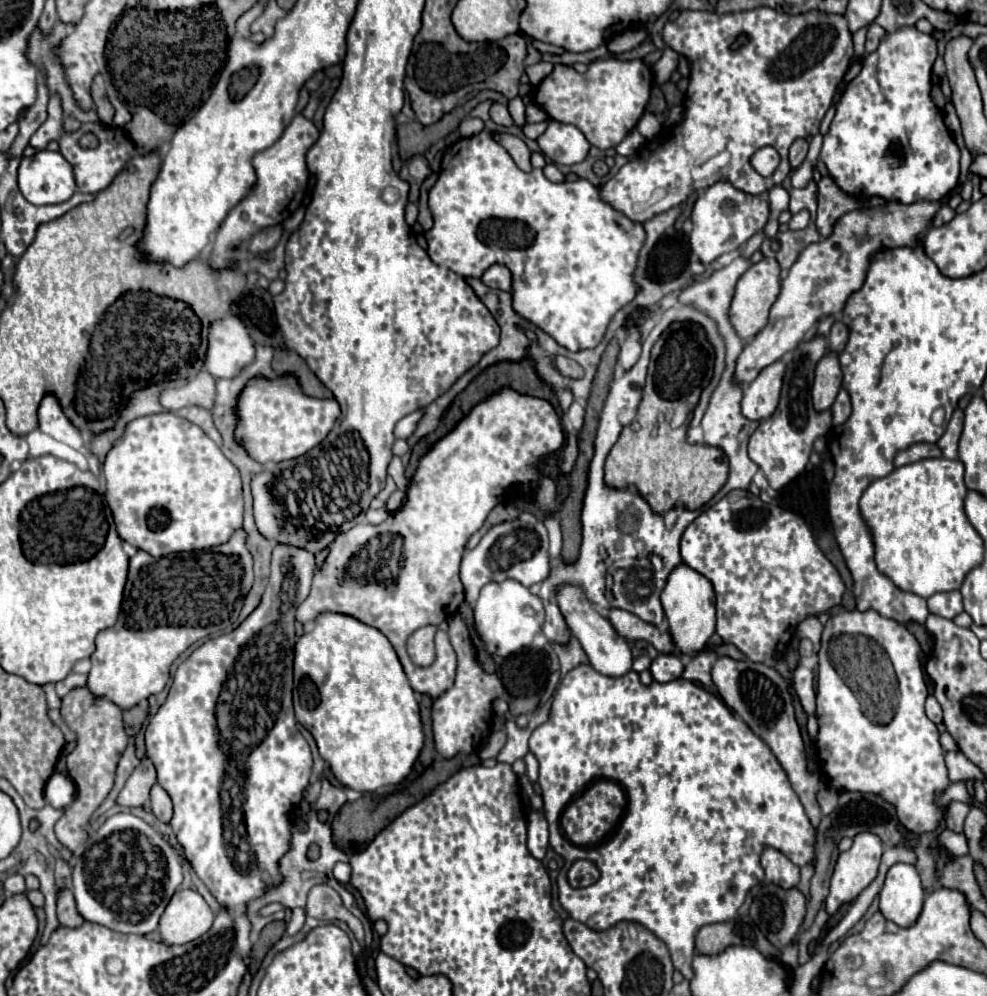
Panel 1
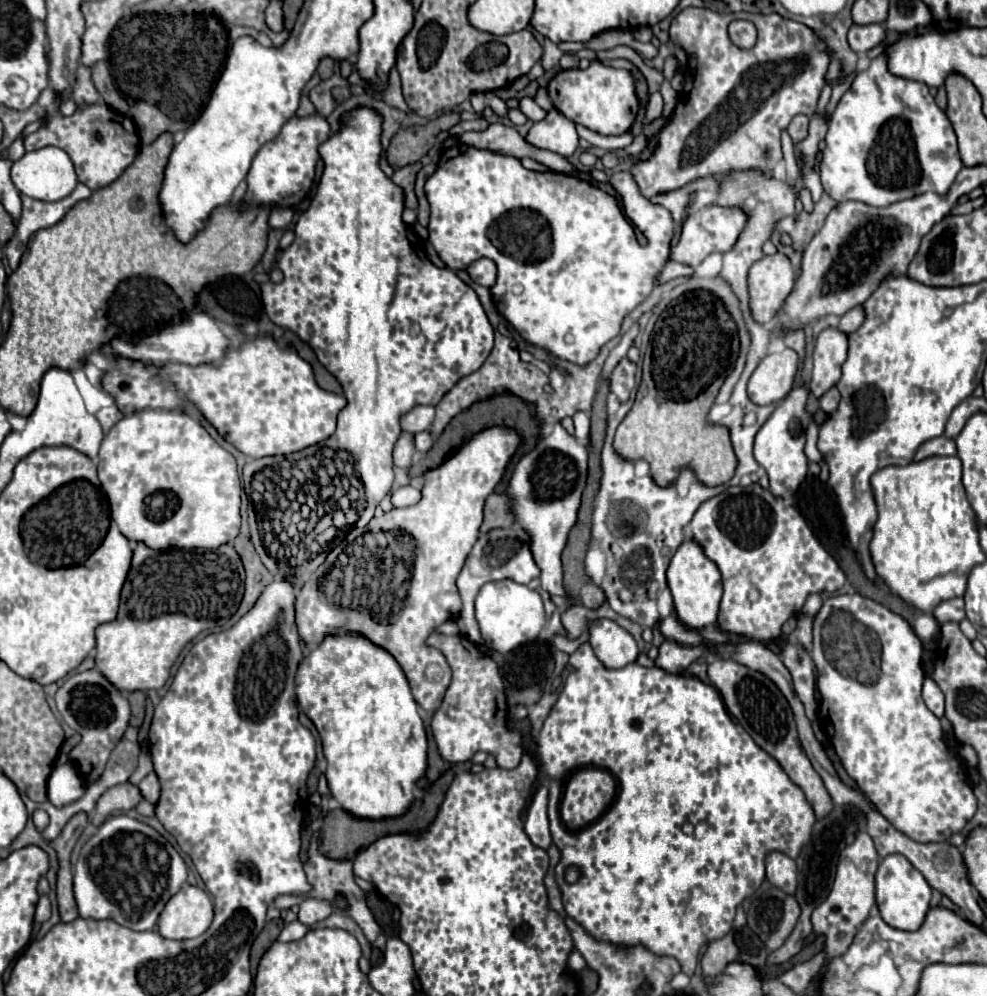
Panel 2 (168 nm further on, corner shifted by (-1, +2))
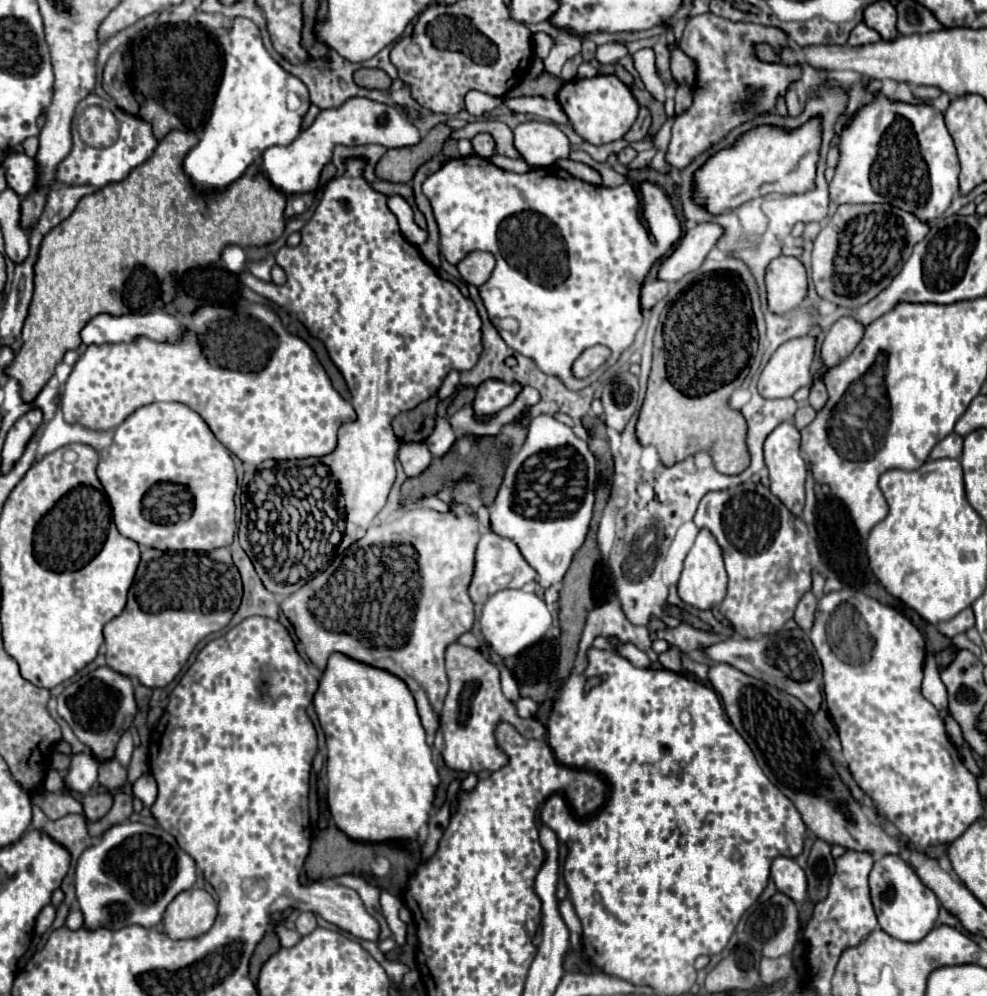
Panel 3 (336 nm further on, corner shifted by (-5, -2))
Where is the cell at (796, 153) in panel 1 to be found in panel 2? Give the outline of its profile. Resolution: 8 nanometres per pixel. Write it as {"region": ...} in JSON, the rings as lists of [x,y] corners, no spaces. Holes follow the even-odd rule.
{"region":[[[794,115],[790,125],[788,125],[788,133],[790,133],[794,143],[800,143],[808,133],[808,117],[806,115]]]}

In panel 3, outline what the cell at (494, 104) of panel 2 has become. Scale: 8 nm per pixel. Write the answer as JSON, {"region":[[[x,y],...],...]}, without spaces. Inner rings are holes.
{"region":[[[470,91],[466,95],[466,111],[470,115],[476,115],[476,117],[490,113],[498,105],[502,105],[502,97],[492,97],[492,95],[486,95],[482,91]]]}

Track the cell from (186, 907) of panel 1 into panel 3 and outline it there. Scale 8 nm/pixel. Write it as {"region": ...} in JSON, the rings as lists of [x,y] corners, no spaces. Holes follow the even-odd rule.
{"region":[[[204,889],[182,891],[164,913],[164,933],[170,939],[192,939],[210,931],[216,919],[216,901]]]}

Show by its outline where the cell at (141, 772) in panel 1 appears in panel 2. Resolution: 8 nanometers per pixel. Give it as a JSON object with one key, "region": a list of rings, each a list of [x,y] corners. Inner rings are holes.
{"region":[[[122,783],[116,787],[110,787],[96,805],[96,811],[90,813],[90,823],[94,827],[100,827],[104,823],[104,819],[108,815],[112,815],[114,811],[128,811],[134,809],[138,803],[142,801],[142,795],[138,791],[136,785],[130,783]]]}

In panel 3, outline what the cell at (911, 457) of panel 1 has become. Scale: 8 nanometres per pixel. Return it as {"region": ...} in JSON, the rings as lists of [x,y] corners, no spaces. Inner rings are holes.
{"region":[[[950,433],[946,439],[942,439],[930,453],[930,459],[942,459],[942,457],[952,457],[952,459],[958,459],[962,455],[962,437],[956,435],[956,441],[954,441],[954,433]]]}

